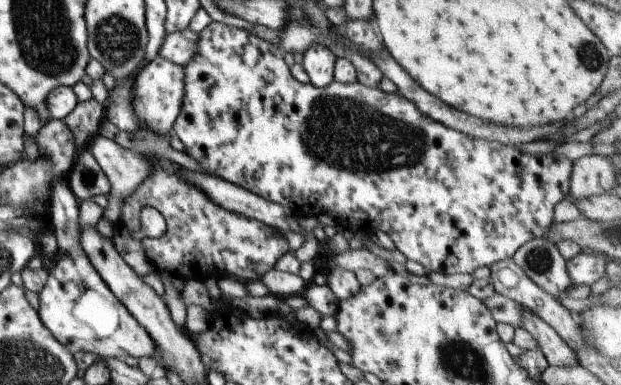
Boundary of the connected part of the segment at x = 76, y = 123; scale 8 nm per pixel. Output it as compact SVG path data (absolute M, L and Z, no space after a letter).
M92 98L86 102L78 102L72 113L64 117L62 123L66 123L66 129L72 131L70 135L74 135L74 145L81 151L99 135L98 129L104 119L106 119L105 107Z

